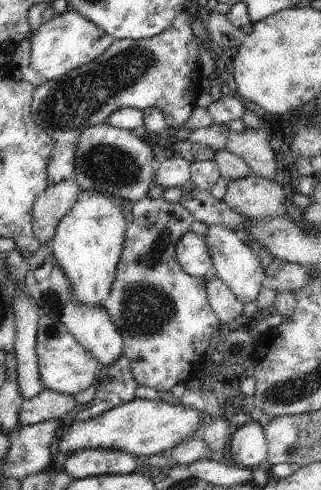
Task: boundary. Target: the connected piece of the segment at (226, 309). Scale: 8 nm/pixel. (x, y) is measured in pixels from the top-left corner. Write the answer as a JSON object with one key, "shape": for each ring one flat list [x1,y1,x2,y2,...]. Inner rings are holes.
{"shape":[[214,273,205,276,207,278,206,291,208,303,213,312,218,316,221,324,230,323,233,319,243,315,244,303,238,301,227,285,217,278]]}

